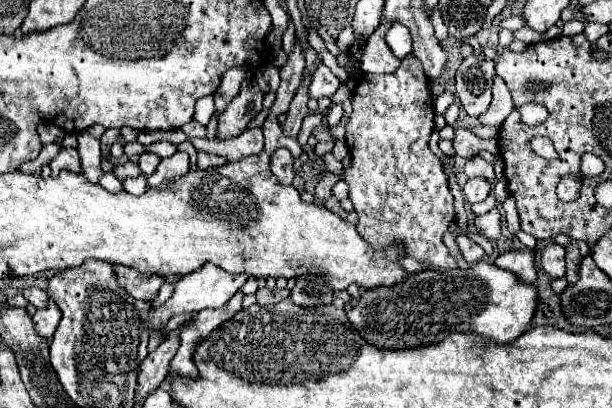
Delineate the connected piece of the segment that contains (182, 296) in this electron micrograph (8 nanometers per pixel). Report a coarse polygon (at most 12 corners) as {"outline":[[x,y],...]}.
{"outline":[[206,262],[142,322],[162,330],[176,314],[220,308],[248,274]]}

